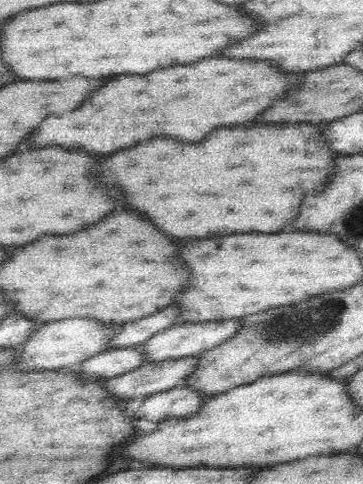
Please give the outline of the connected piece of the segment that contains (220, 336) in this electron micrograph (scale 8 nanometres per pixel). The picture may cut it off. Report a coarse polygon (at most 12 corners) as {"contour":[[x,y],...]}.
{"contour":[[236,319],[175,324],[142,344],[148,362],[201,356],[239,333]]}

